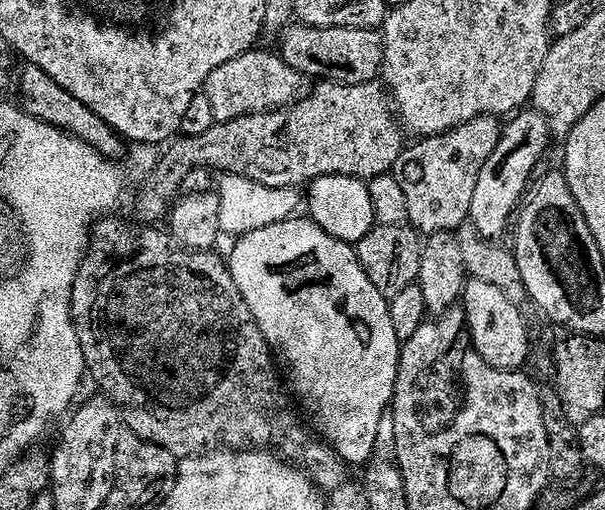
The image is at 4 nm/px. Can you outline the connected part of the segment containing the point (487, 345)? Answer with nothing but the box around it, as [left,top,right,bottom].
[465,279,530,371]

